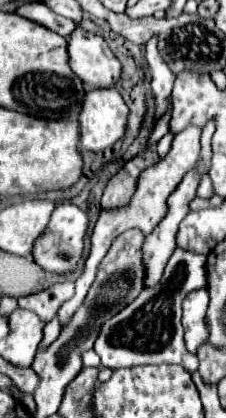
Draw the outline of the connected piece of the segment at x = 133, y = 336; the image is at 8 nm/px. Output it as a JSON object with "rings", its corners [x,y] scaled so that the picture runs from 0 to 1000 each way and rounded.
{"rings":[[[783,589],[730,636],[712,679],[677,694],[642,689],[571,732],[553,732],[447,780],[438,809],[420,818],[420,842],[438,847],[447,871],[491,885],[615,871],[792,871],[819,876],[836,895],[854,895],[872,885],[872,852],[827,842],[810,823],[801,722],[827,699],[912,687],[912,627],[912,610]]]}

